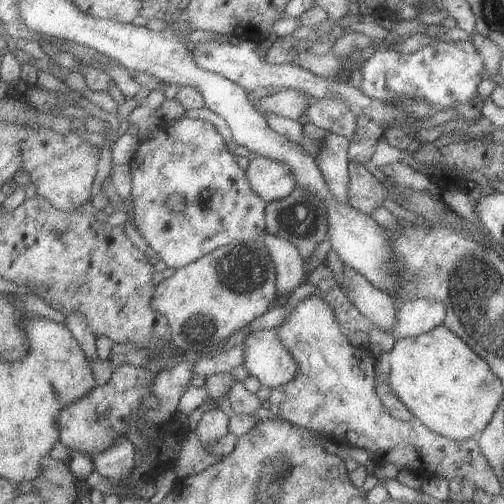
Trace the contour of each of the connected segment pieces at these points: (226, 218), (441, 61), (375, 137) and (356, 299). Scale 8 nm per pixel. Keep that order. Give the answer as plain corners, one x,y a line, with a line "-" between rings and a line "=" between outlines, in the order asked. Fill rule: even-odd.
187,117
170,124
161,123
154,129
152,138
140,141
140,147
130,162
135,226
166,266
179,269
236,240
263,242
268,236
265,221
267,202
250,188
246,172
238,166
236,151
224,142
215,124
-
174,192
186,198
186,208
173,216
168,210
167,200
=
471,41
454,42
432,42
430,46
424,46
420,50
412,53
401,53
400,50
380,49
371,58
365,60
362,64
362,84
361,92
364,92
370,99
379,99
380,101
396,101
399,97
416,101
418,98
430,102
433,110
443,110
454,108
458,104
476,102
477,90
481,90
482,81
487,79
486,69
480,52
474,47
=
365,117
357,118
357,130
349,142
348,157
352,162
366,164
374,154
375,145
384,136
385,130
=
344,266
340,288
346,298
354,304
360,314
366,315
382,331
390,332
396,326
396,306
387,292
372,286
364,276
352,266

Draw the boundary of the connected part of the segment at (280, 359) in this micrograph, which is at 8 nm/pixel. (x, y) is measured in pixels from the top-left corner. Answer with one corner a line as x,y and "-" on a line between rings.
264,329
254,331
246,336
243,342
244,346
244,368
250,372
253,377
260,380
260,384
269,388
284,386
298,374
298,364
294,356
288,352
286,346
282,346
282,340
278,332
274,329

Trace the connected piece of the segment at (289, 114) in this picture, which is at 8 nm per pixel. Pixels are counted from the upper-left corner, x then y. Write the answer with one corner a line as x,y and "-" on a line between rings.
280,89
274,95
257,100
255,109
265,119
274,116
298,119
306,111
312,100
314,99
295,89

